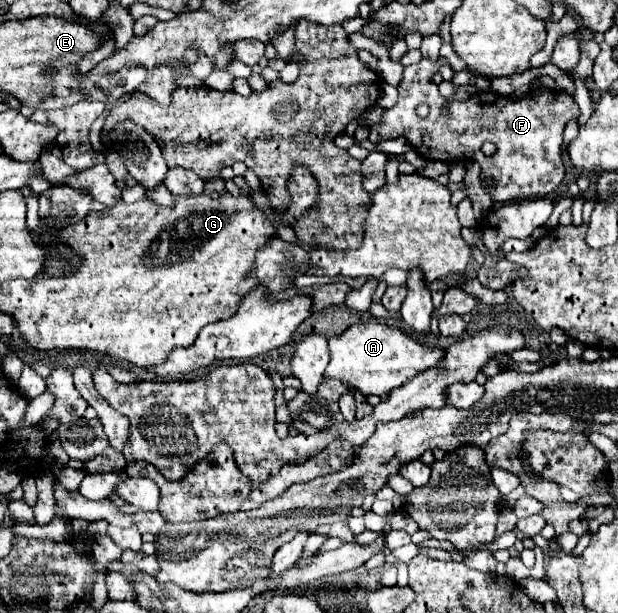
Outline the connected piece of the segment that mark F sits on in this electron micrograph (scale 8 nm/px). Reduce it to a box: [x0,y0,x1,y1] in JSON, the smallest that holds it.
[369,58,579,202]

